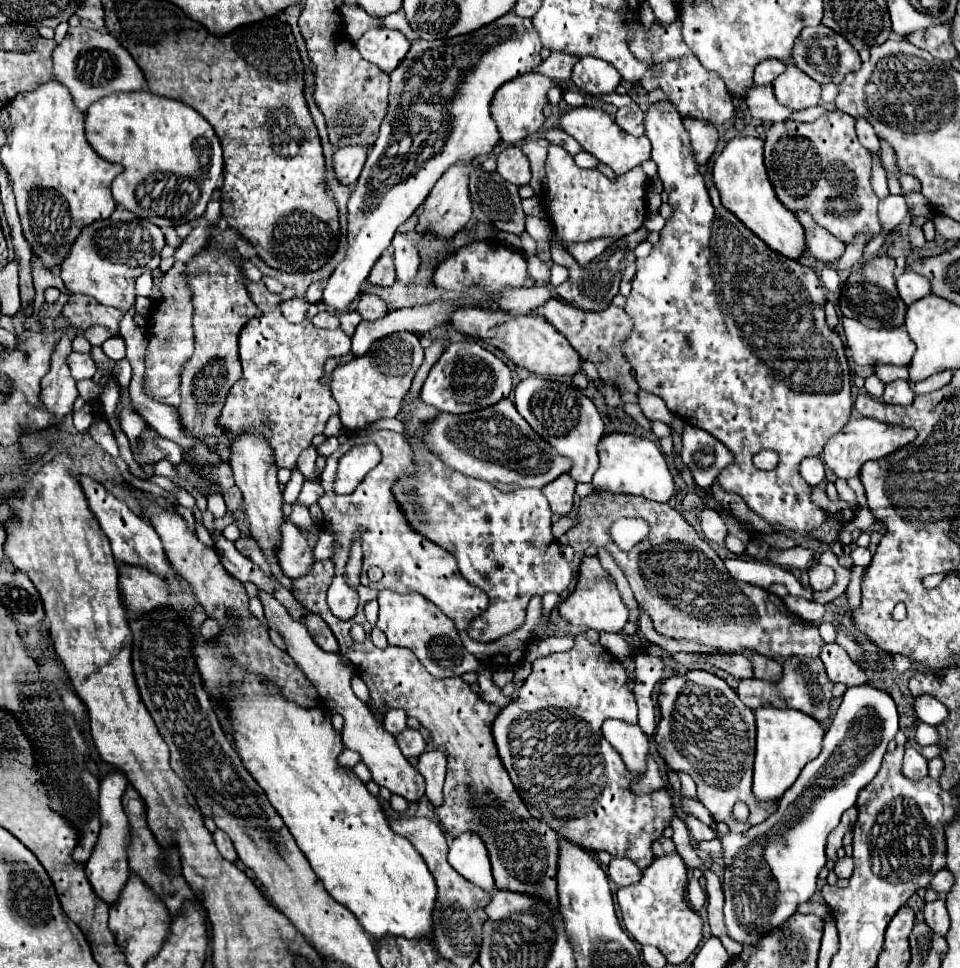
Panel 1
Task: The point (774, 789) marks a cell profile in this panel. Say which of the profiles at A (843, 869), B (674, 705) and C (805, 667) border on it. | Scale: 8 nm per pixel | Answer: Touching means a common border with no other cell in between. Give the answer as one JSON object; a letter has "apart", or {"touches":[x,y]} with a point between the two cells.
{"A":"apart","B":{"touches":[753,763]},"C":{"touches":[794,709]}}

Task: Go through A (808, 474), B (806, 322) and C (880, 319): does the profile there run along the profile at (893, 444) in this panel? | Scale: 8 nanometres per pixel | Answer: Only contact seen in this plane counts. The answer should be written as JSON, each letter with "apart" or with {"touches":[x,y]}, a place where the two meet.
{"A":{"touches":[822,461]},"B":{"touches":[834,434]},"C":"apart"}

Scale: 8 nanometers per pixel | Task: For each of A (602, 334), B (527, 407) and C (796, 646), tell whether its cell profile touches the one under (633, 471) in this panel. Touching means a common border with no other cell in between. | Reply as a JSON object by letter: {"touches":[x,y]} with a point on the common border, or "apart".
{"A":"apart","B":{"touches":[598,457]},"C":{"touches":[631,494]}}

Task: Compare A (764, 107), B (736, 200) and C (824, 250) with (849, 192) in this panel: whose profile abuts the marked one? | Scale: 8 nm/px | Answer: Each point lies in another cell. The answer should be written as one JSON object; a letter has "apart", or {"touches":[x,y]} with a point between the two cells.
{"A":{"touches":[778,122]},"B":{"touches":[771,181]},"C":{"touches":[821,225]}}

